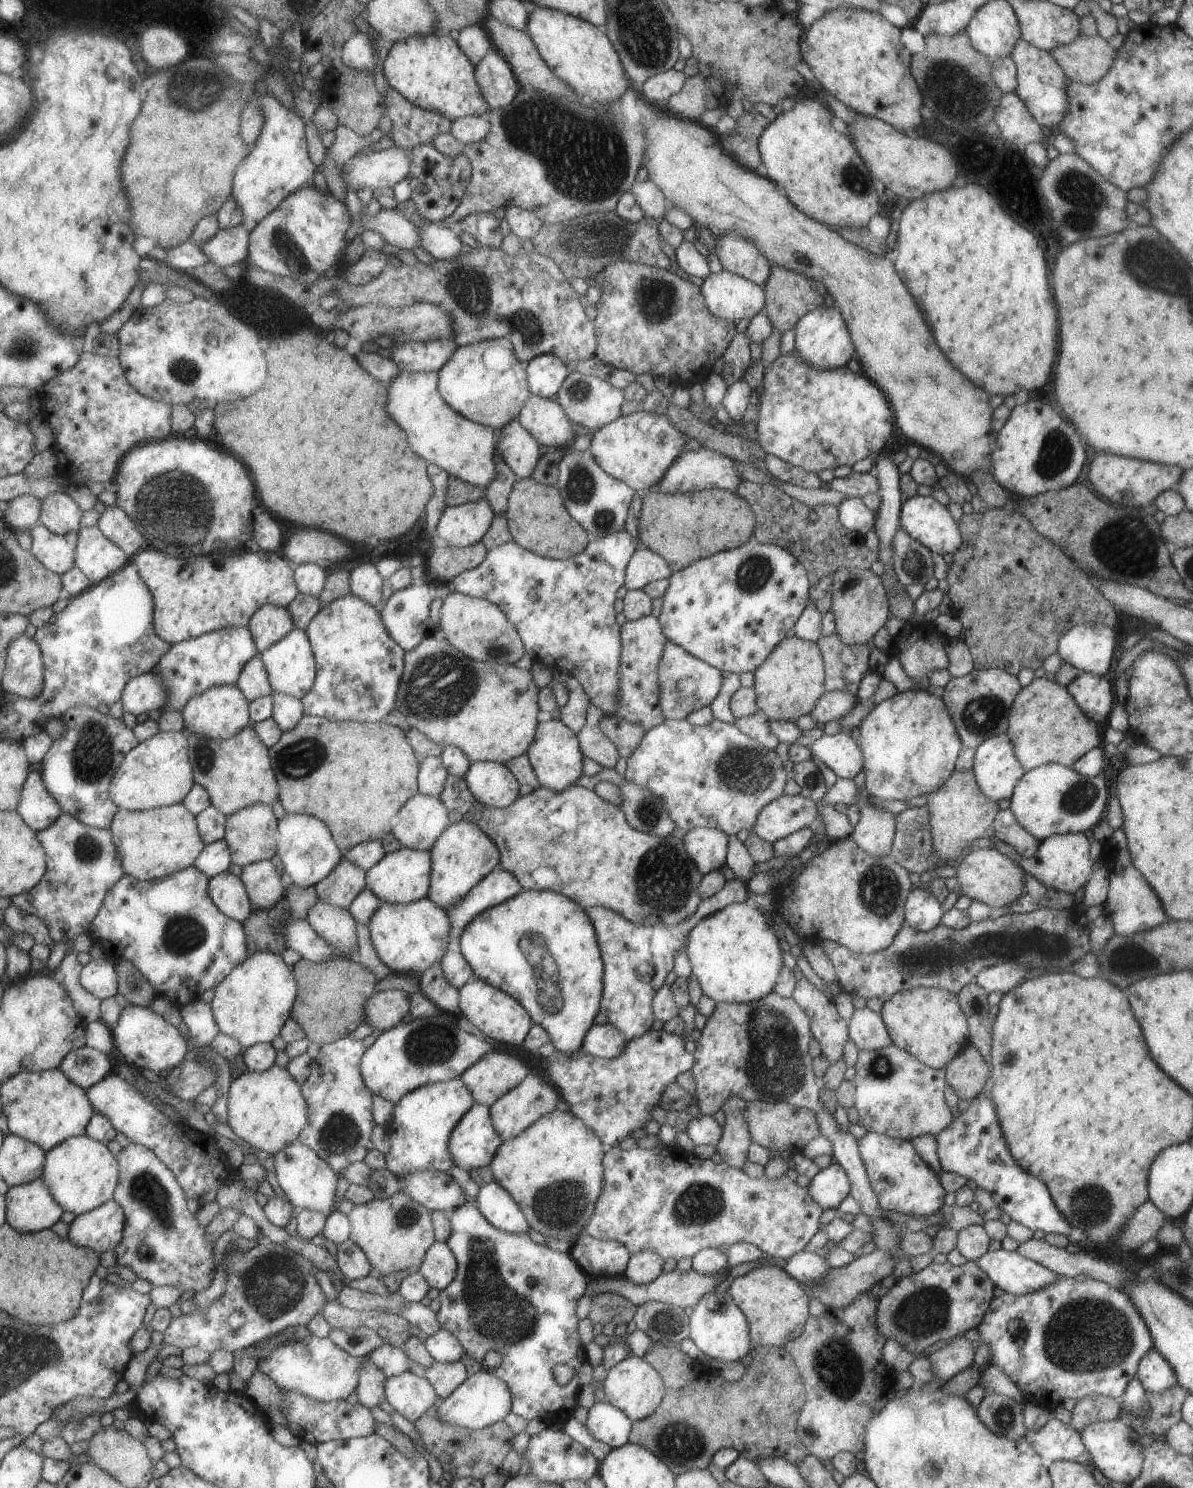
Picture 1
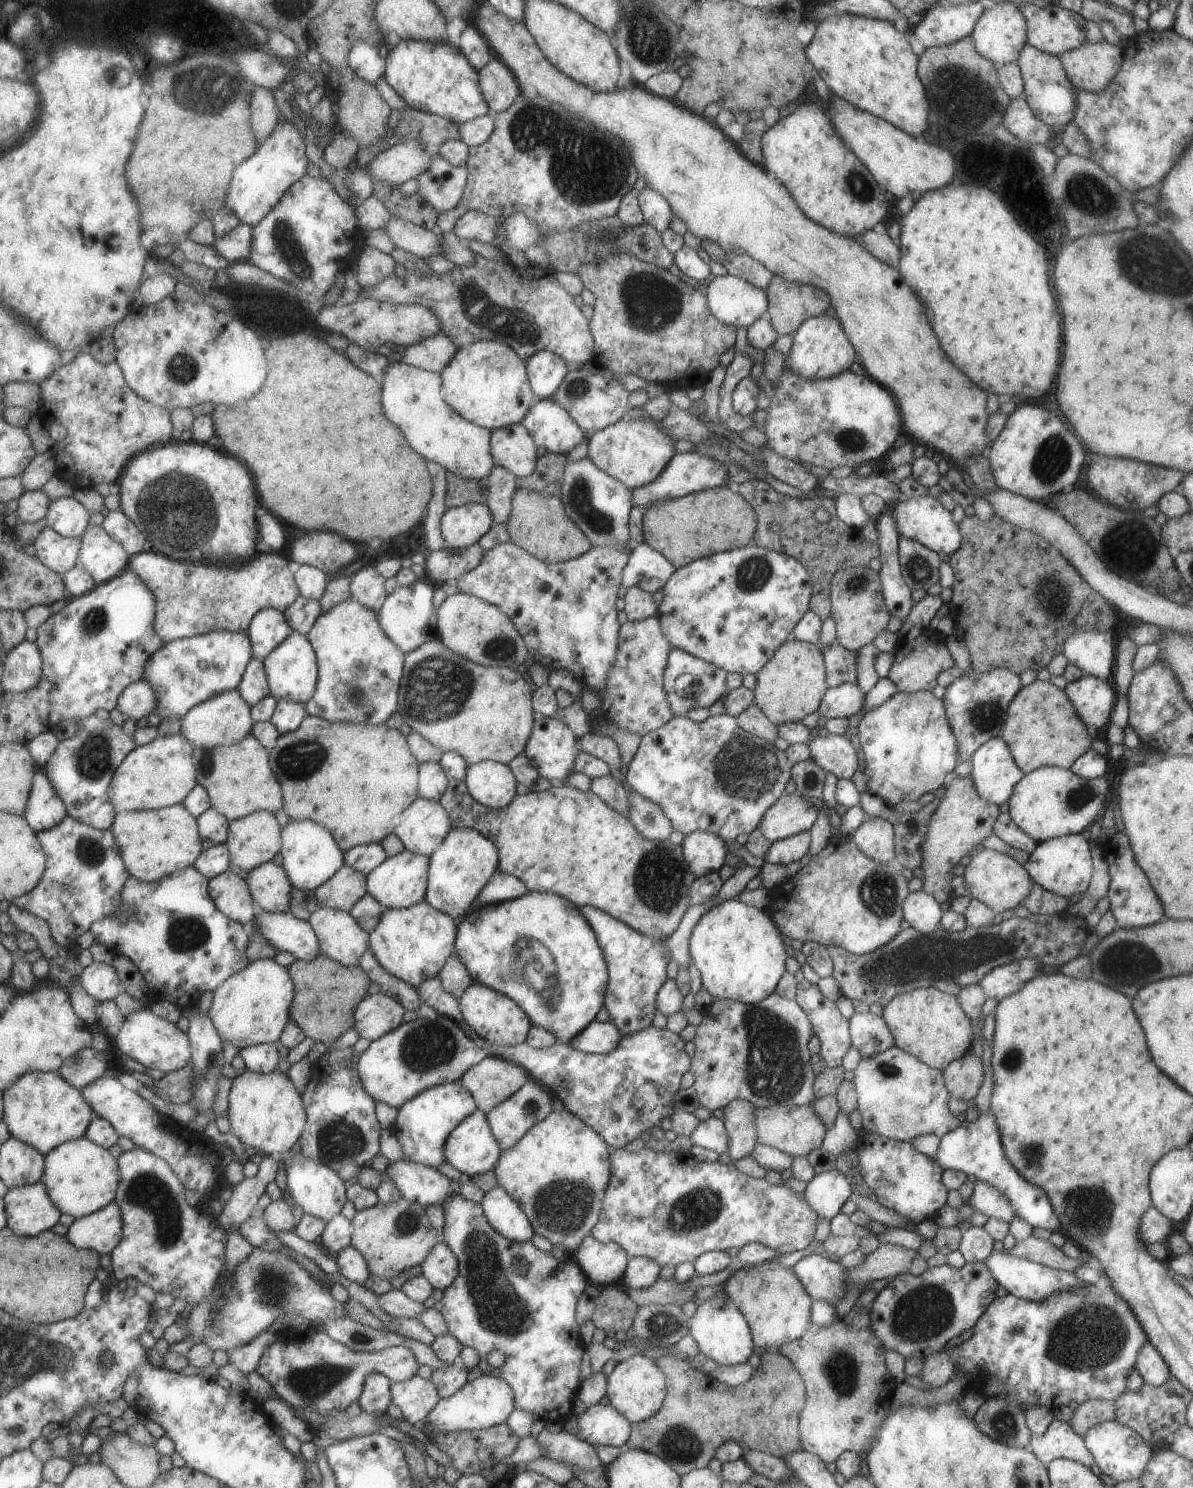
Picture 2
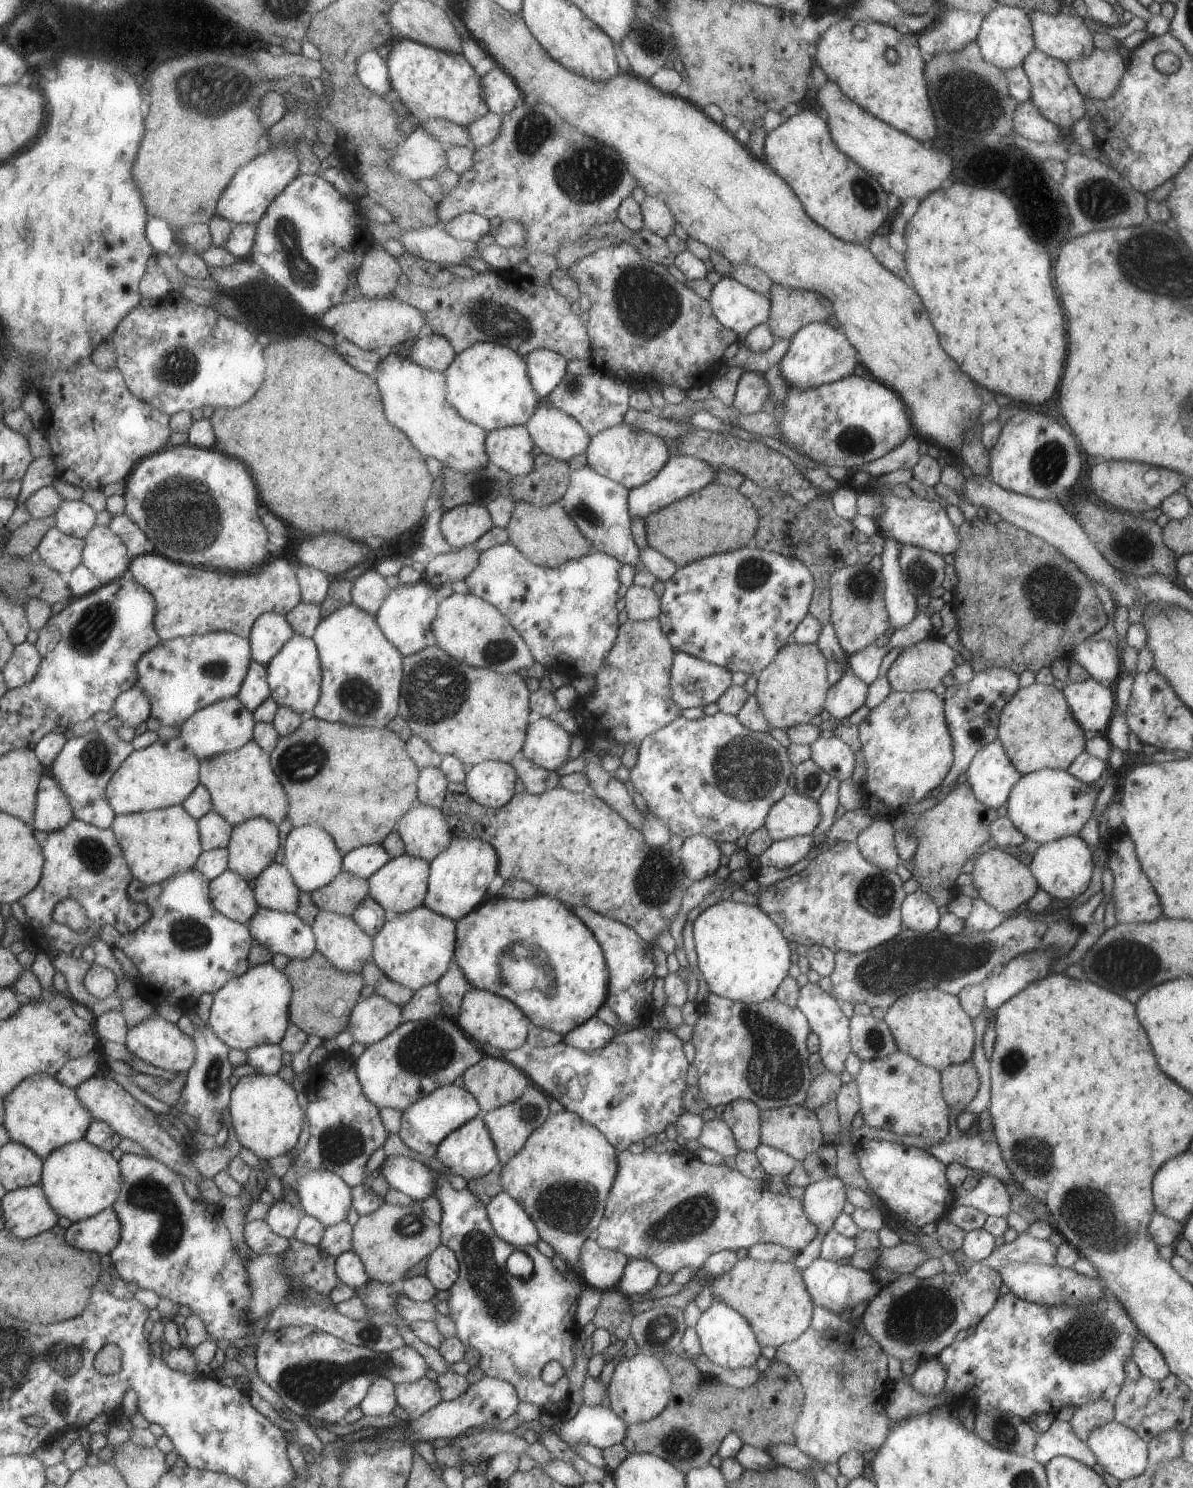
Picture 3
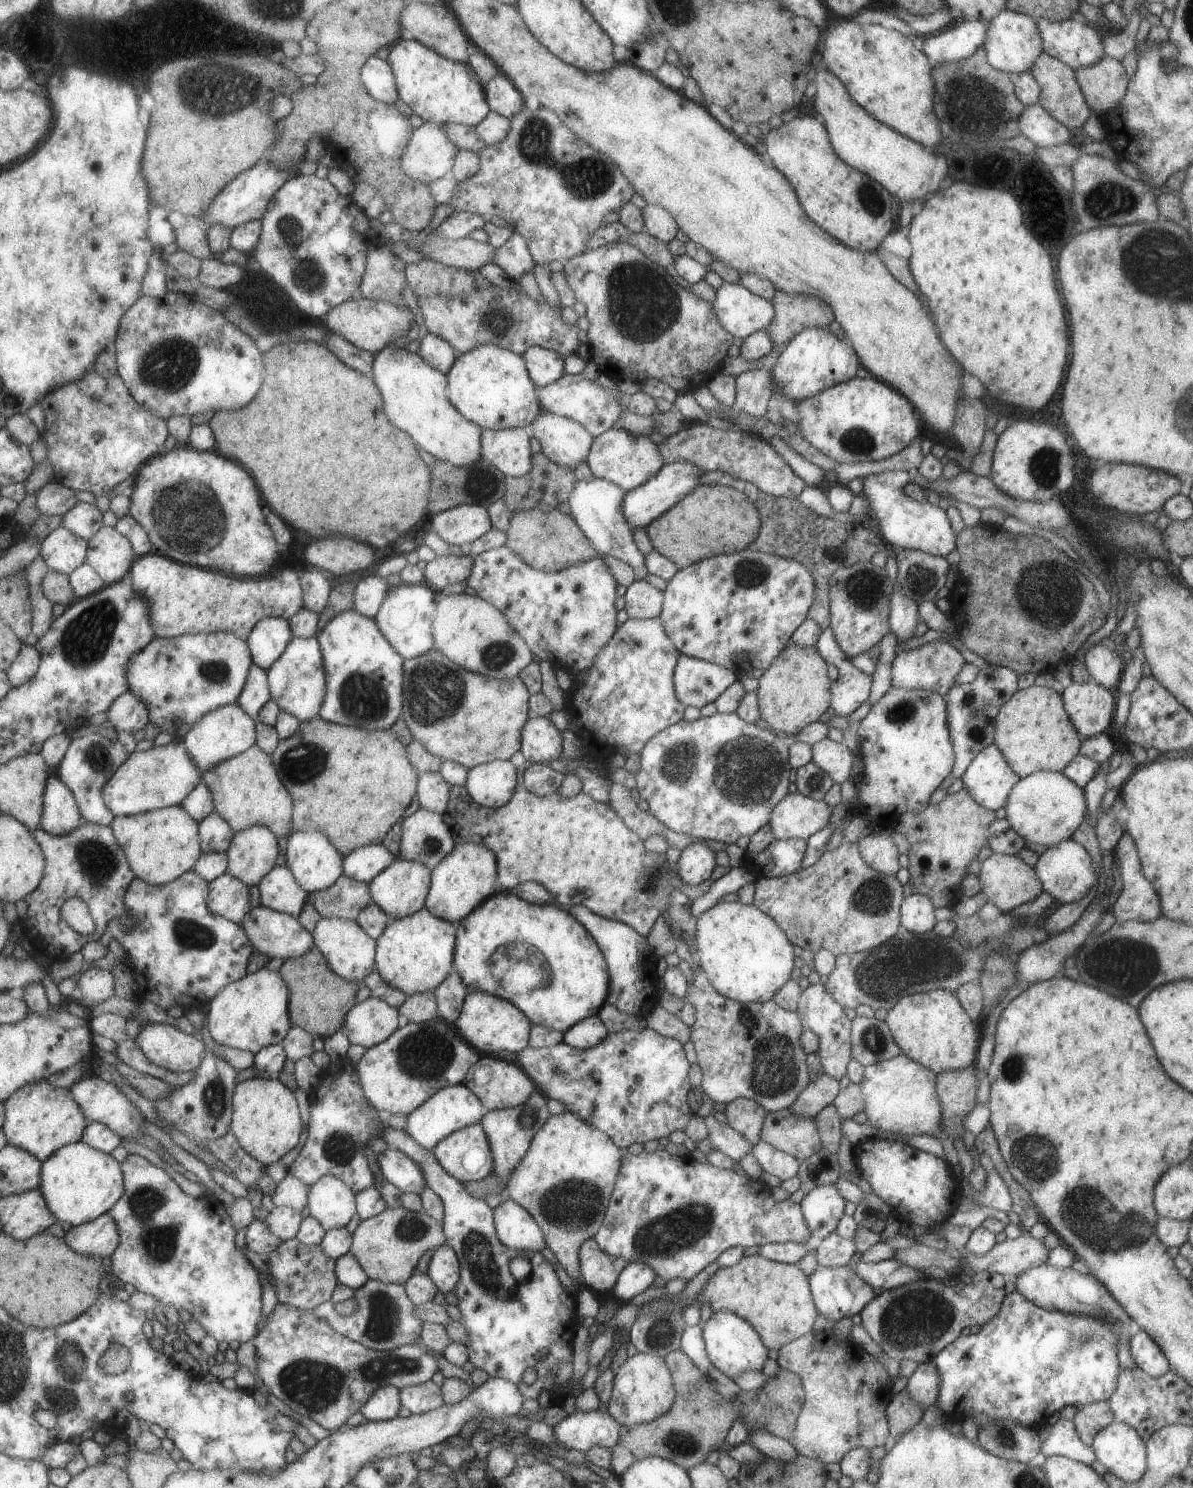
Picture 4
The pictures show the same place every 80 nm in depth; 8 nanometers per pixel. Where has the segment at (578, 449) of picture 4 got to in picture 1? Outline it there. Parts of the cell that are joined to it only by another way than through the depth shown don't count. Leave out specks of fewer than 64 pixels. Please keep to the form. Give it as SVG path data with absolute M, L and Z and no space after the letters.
M529 395L517 422L538 442L548 448L568 447L573 442L573 424L555 398Z

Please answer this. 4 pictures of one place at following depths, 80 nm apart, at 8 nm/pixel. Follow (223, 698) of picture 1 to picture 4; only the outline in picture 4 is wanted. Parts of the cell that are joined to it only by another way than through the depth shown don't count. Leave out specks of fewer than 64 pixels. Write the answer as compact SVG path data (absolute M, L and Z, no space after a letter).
M235 702L206 712L190 726L182 742L187 754L201 773L210 771L217 763L245 752L256 741L255 723Z

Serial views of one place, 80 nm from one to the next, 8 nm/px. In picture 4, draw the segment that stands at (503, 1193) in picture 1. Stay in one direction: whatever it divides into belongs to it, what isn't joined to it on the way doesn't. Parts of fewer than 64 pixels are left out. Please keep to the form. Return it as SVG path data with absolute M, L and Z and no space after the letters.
M511 1199L493 1209L492 1220L499 1242L516 1251L537 1251L546 1246L543 1233L531 1215Z

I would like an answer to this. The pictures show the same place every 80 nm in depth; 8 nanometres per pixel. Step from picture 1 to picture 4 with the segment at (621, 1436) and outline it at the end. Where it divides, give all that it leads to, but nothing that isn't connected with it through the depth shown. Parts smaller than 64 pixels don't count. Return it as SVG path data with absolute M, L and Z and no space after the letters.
M607 1410L600 1411L577 1411L567 1415L561 1422L558 1422L552 1430L554 1442L564 1449L575 1449L585 1454L589 1447L611 1448L619 1442L620 1424L617 1424Z

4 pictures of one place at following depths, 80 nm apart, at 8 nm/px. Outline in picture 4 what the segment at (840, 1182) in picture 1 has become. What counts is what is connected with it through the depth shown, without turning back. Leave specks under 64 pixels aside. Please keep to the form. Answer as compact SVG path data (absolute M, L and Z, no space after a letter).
M821 1185L811 1189L800 1201L800 1209L810 1234L823 1240L837 1226L844 1215L844 1198L835 1185Z

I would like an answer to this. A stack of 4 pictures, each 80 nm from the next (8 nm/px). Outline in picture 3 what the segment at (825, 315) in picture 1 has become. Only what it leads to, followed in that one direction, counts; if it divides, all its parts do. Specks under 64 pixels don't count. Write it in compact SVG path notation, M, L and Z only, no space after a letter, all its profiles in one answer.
M809 323L791 337L790 346L778 362L778 369L787 386L812 389L853 375L857 363L856 350L840 329L834 330L827 323Z

